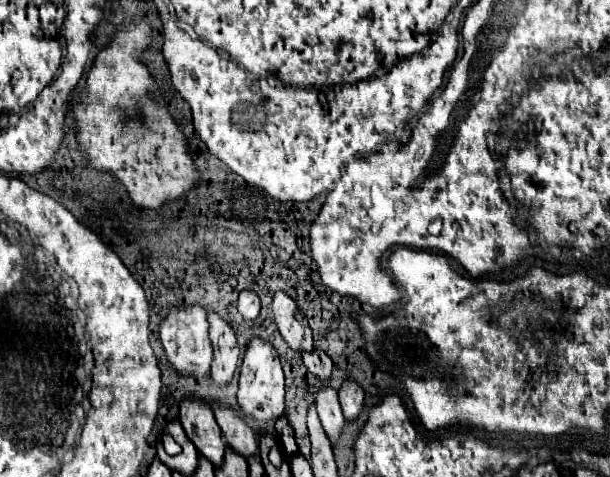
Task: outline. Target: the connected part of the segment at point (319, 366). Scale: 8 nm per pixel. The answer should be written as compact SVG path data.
M314 349L312 353L302 355L302 359L304 359L304 365L308 367L308 371L312 375L316 375L320 381L328 381L330 379L334 365L332 365L332 359L324 351Z

